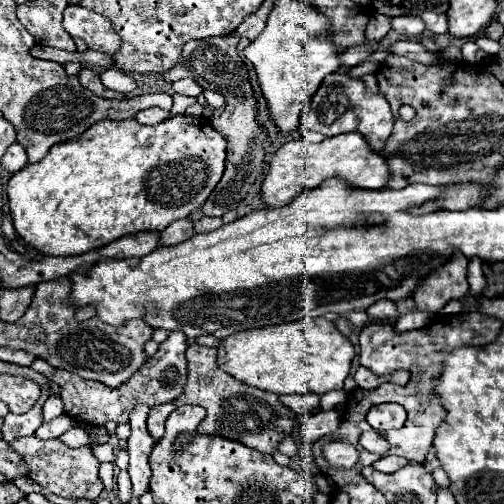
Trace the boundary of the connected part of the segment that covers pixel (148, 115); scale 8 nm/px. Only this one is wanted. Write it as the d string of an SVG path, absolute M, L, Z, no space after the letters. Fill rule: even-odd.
M148 108L148 110L138 112L134 118L136 118L140 124L150 124L150 126L154 126L154 124L160 124L162 120L168 120L168 118L170 118L170 112L160 110L160 108Z

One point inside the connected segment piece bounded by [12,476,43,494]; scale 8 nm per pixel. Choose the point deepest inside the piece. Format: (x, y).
(25, 484)

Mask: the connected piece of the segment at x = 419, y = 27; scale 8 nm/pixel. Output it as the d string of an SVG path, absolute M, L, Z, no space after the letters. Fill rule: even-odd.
M396 16L390 18L390 22L398 34L404 34L408 38L418 38L426 30L426 26L422 24L422 20L418 20L418 16Z

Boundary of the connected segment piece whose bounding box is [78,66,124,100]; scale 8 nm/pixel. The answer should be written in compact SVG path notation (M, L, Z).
M84 66L84 68L80 70L78 78L80 78L80 82L82 82L90 92L94 92L96 96L102 96L102 98L116 98L116 100L122 100L122 98L124 98L124 94L114 92L114 90L108 90L108 88L102 84L100 74L98 74L96 70L92 70L92 68L86 68L86 66Z

